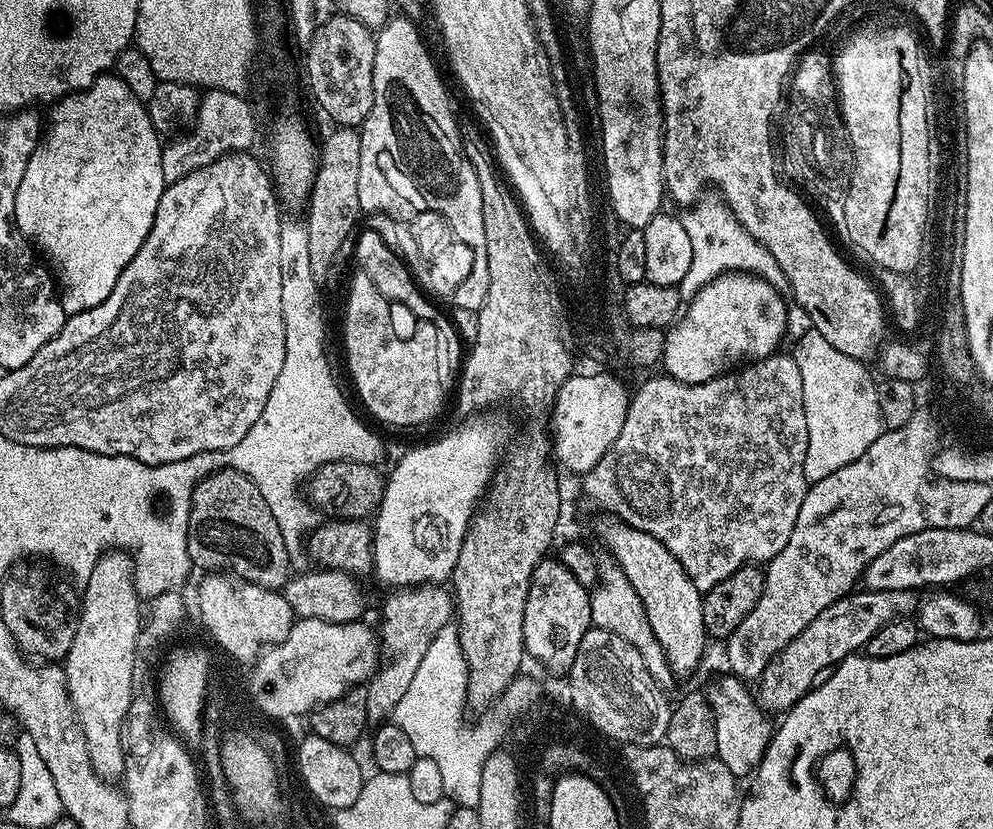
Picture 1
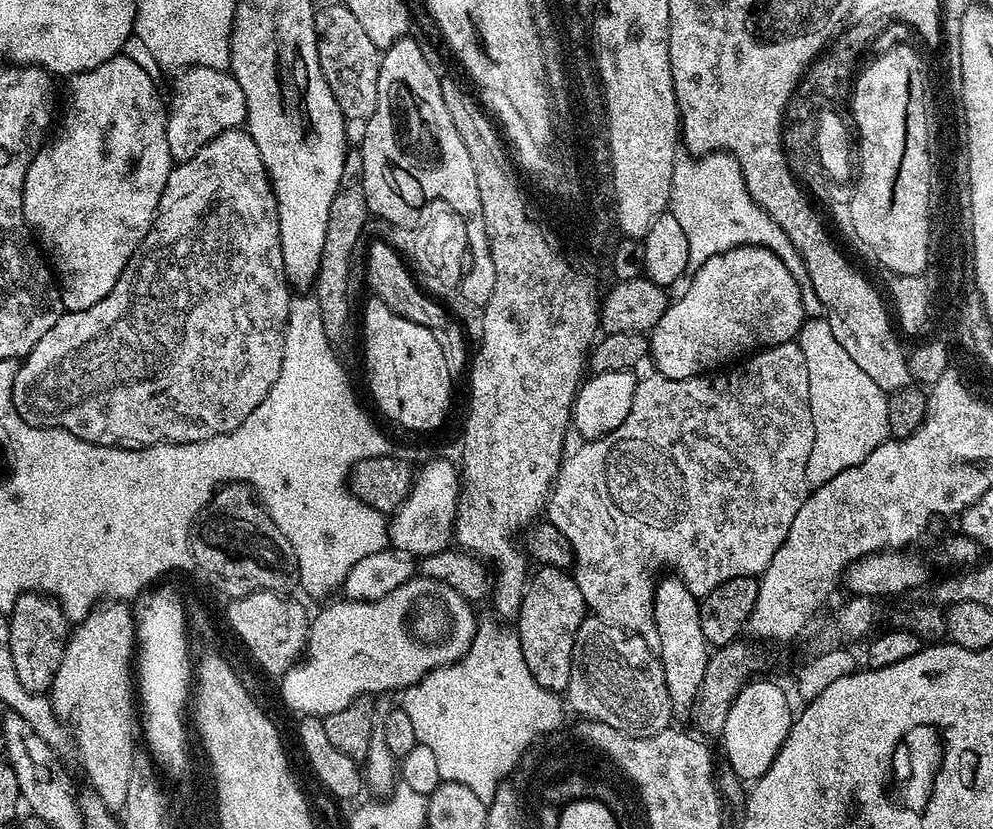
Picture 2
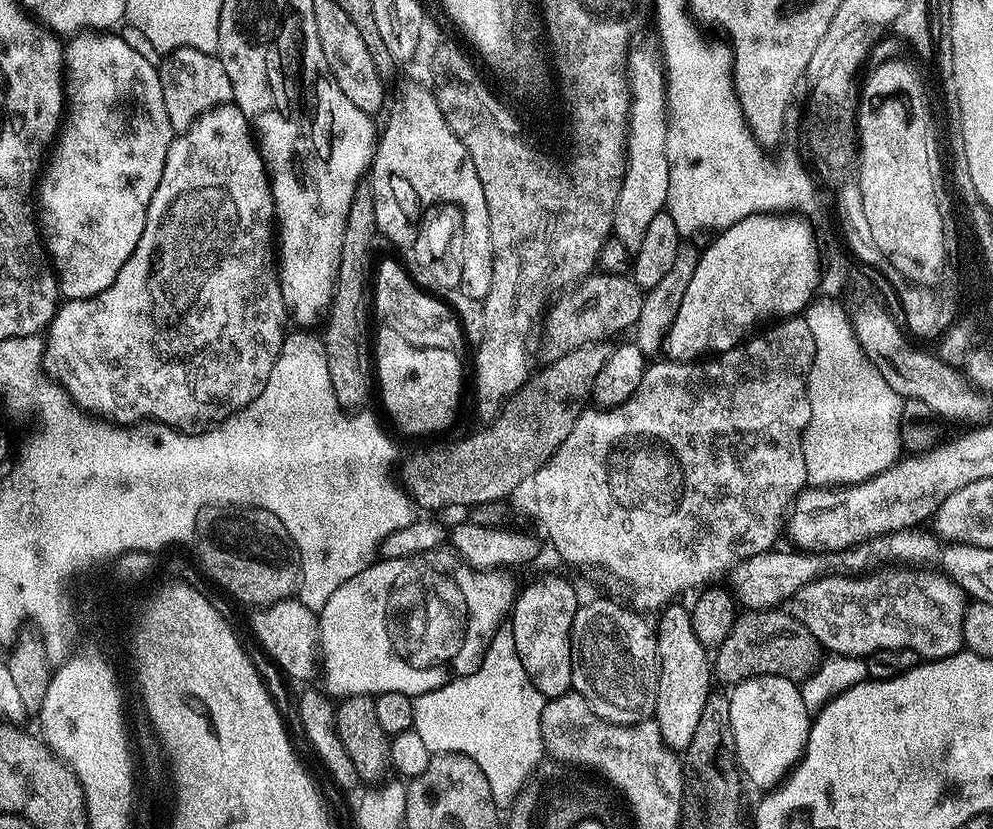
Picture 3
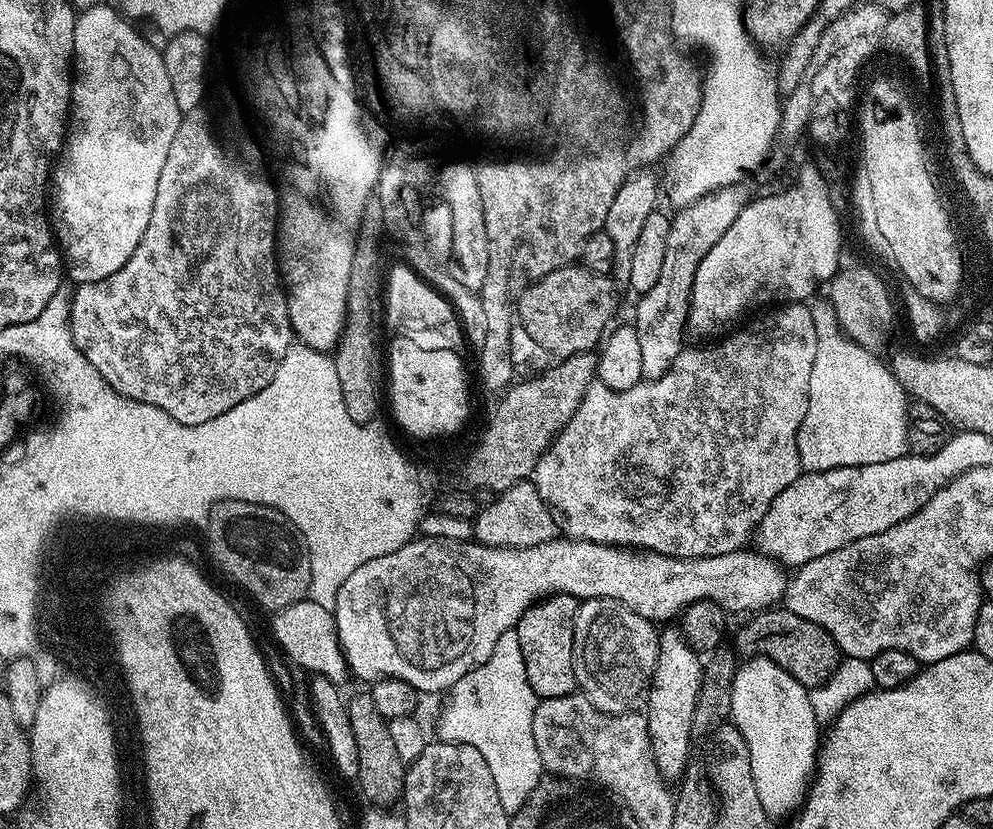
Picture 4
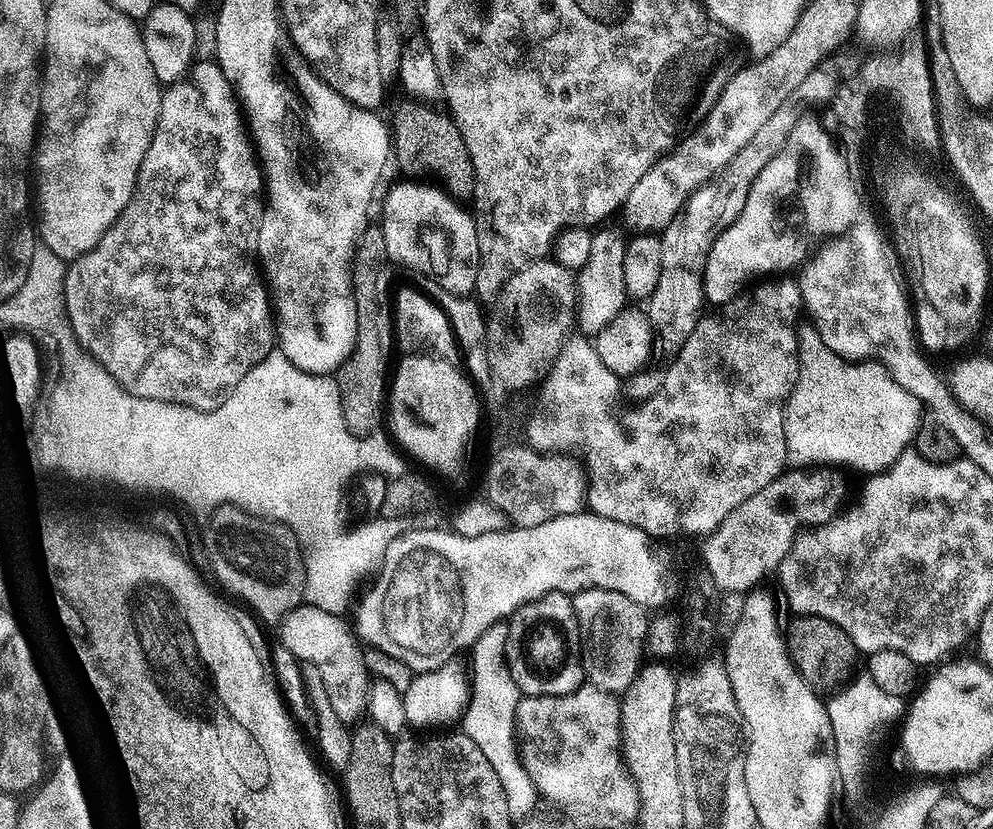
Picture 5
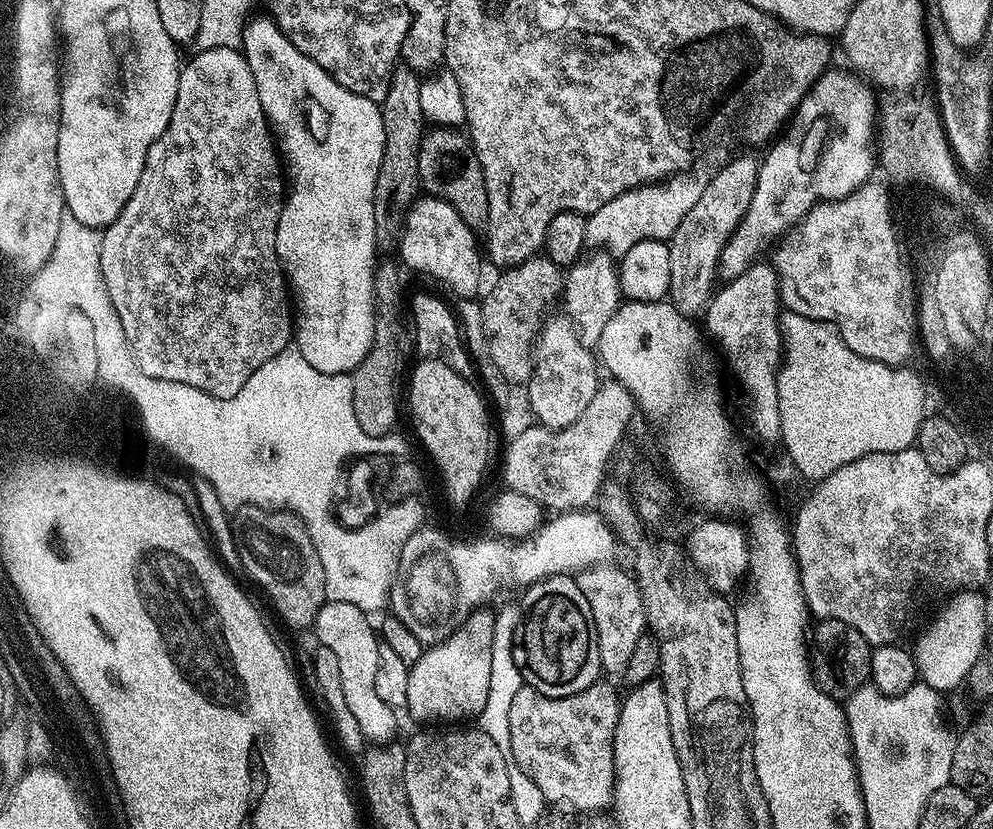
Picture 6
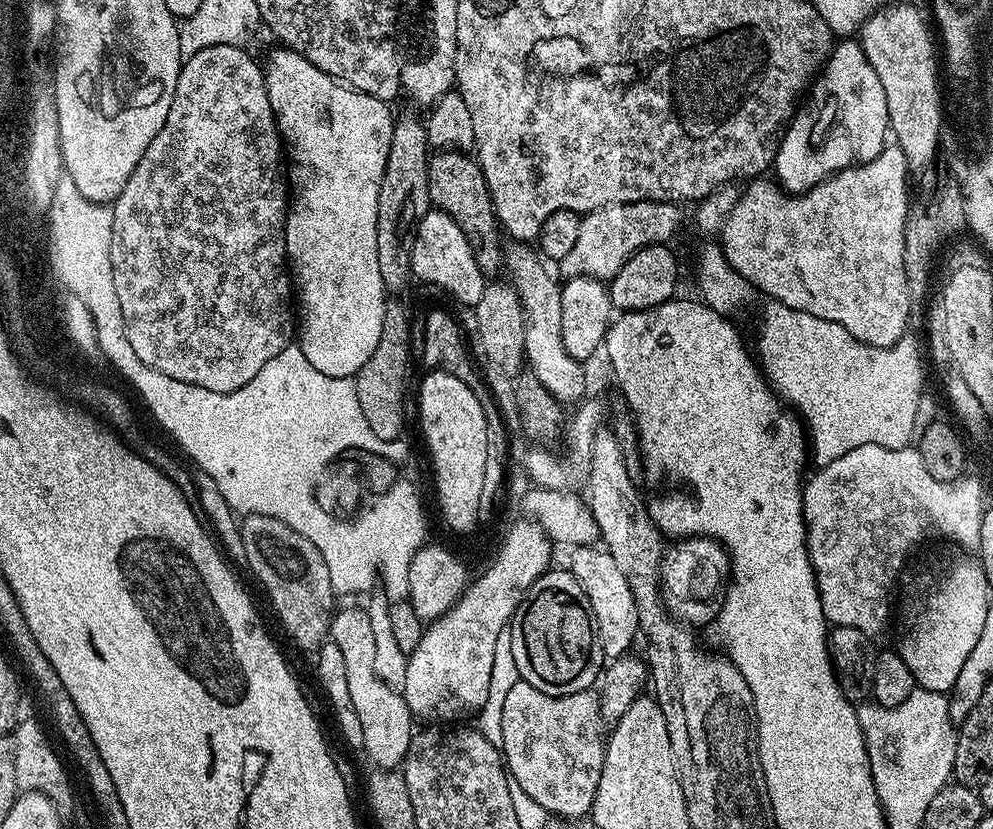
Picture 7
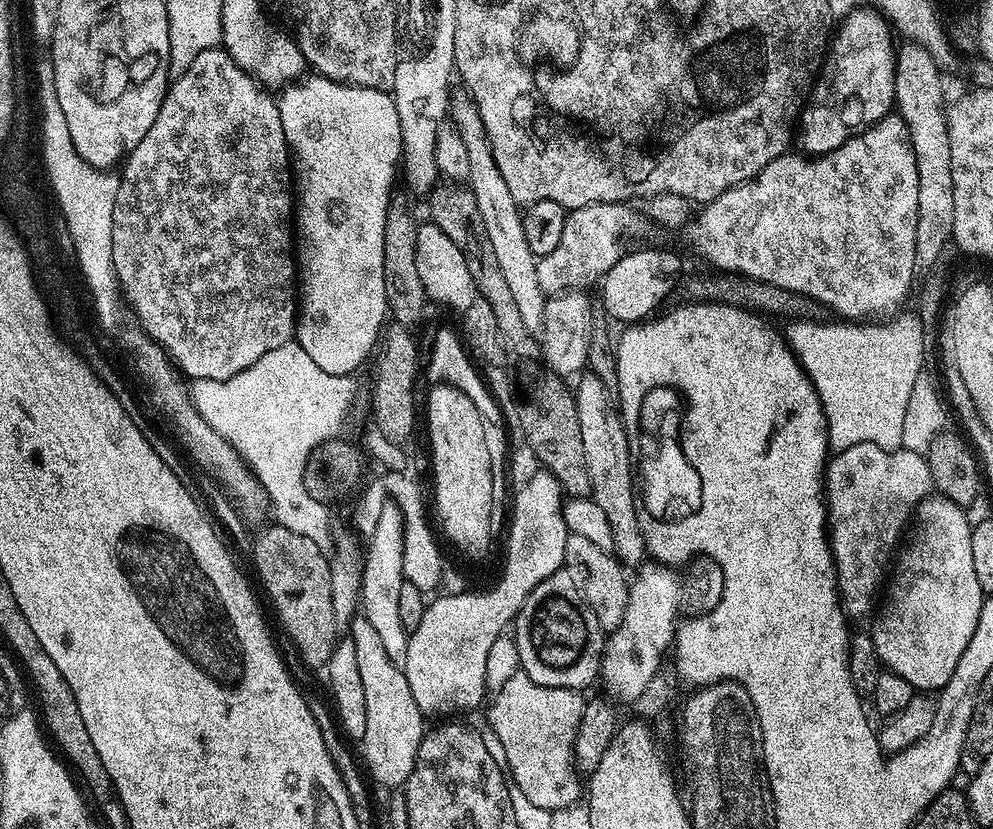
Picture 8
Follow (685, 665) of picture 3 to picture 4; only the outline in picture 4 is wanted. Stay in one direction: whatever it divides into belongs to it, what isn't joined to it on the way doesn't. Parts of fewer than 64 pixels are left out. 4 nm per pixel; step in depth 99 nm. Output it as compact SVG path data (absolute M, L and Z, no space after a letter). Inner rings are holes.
M668 626L660 632L660 653L652 675L650 691L647 693L648 737L656 759L656 769L665 780L676 782L683 777L684 769L690 763L688 751L692 748L694 714L700 697L704 665L701 653L695 652L679 627Z

